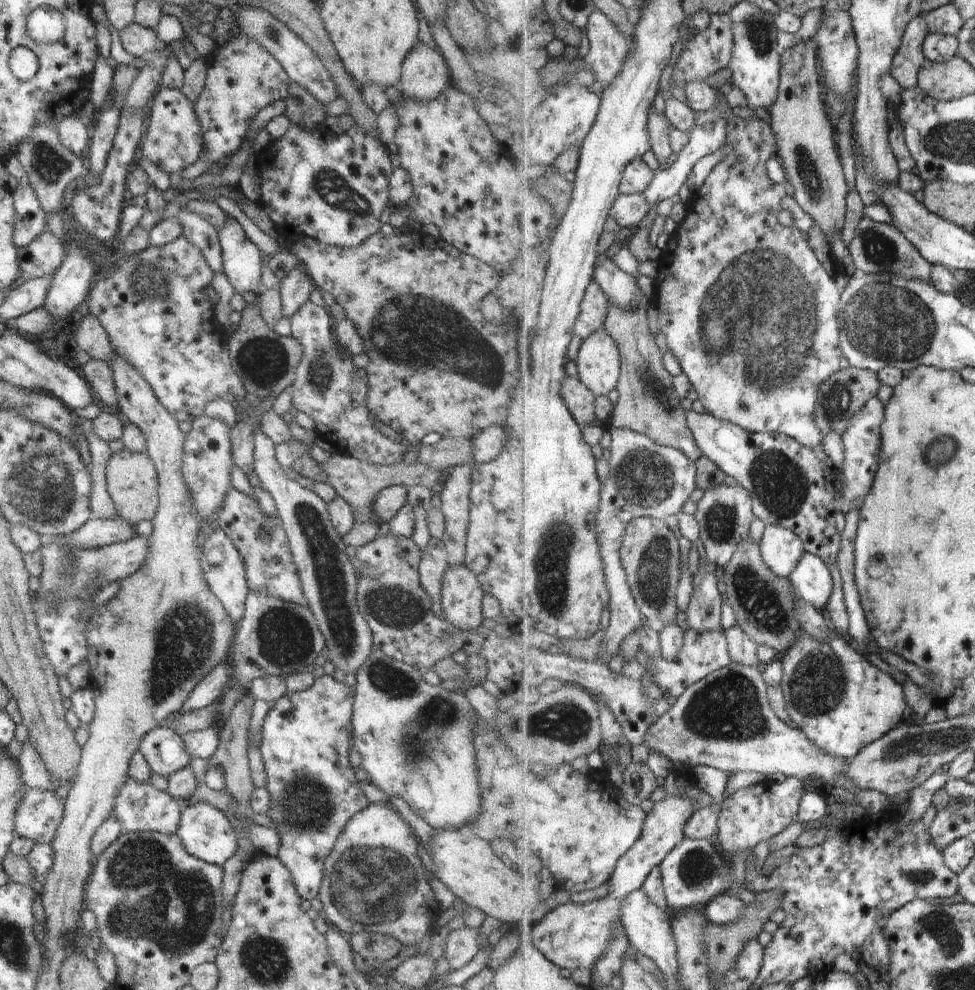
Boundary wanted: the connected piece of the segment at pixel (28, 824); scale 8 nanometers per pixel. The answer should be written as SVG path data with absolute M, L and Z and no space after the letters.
M22 788L22 800L14 816L14 832L34 843L51 843L64 816L65 802L56 791Z

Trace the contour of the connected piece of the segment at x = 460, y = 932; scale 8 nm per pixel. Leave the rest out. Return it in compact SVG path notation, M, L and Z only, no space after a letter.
M464 926L451 930L443 954L448 962L449 970L455 971L466 966L478 954L480 947L477 929Z

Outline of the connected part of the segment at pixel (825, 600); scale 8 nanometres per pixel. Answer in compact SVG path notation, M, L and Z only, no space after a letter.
M806 552L790 578L806 603L818 609L827 608L834 592L834 578L820 556Z

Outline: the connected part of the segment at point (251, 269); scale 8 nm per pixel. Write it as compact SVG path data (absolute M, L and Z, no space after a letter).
M229 216L223 228L216 229L222 256L222 271L237 294L262 292L261 250L245 235L241 225Z

